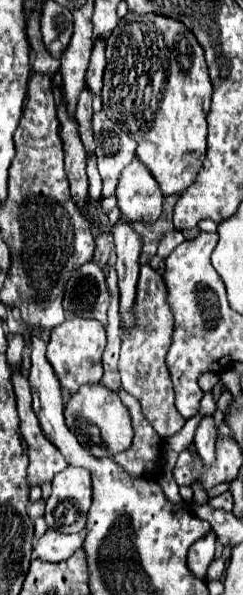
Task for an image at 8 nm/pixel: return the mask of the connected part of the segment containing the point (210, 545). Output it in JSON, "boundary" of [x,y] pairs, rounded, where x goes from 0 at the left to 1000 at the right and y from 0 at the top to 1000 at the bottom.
{"boundary":[[[860,892],[844,903],[802,909],[778,923],[778,956],[827,973],[844,973],[852,953],[885,936],[885,909],[893,909],[885,896]]]}

